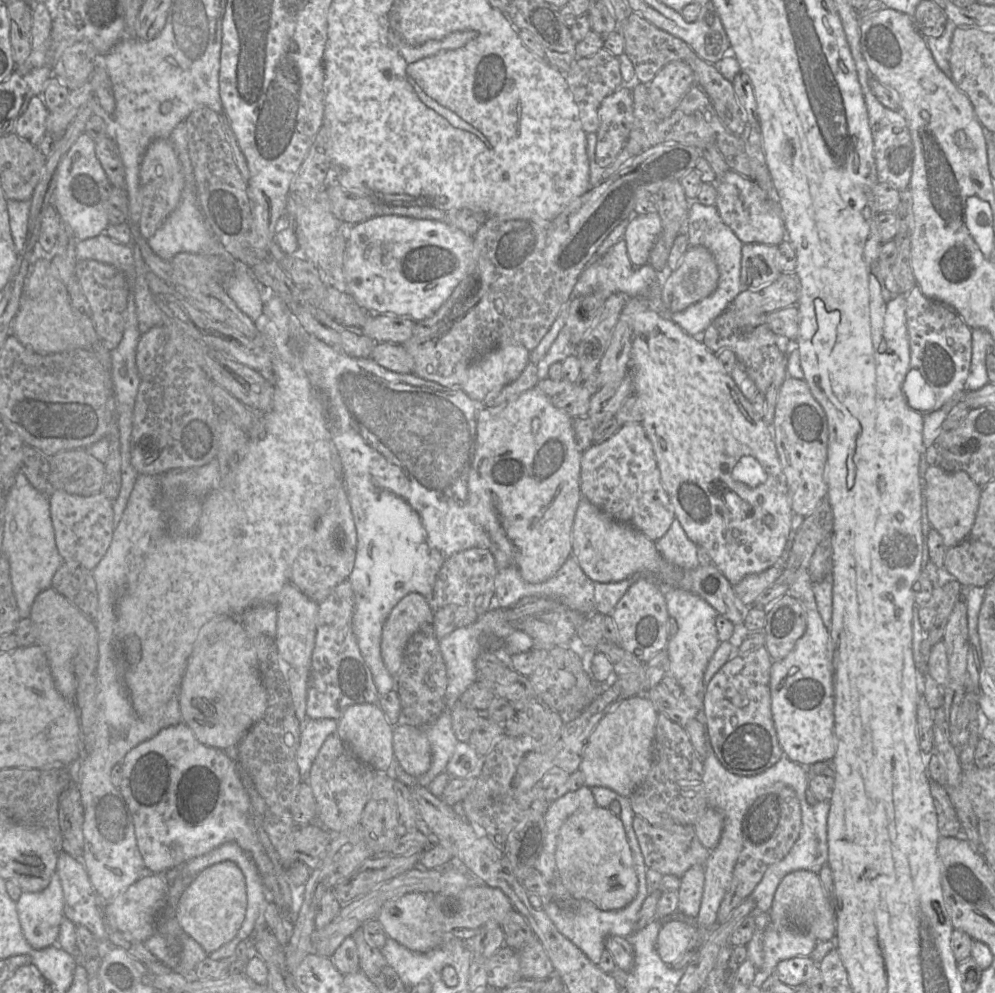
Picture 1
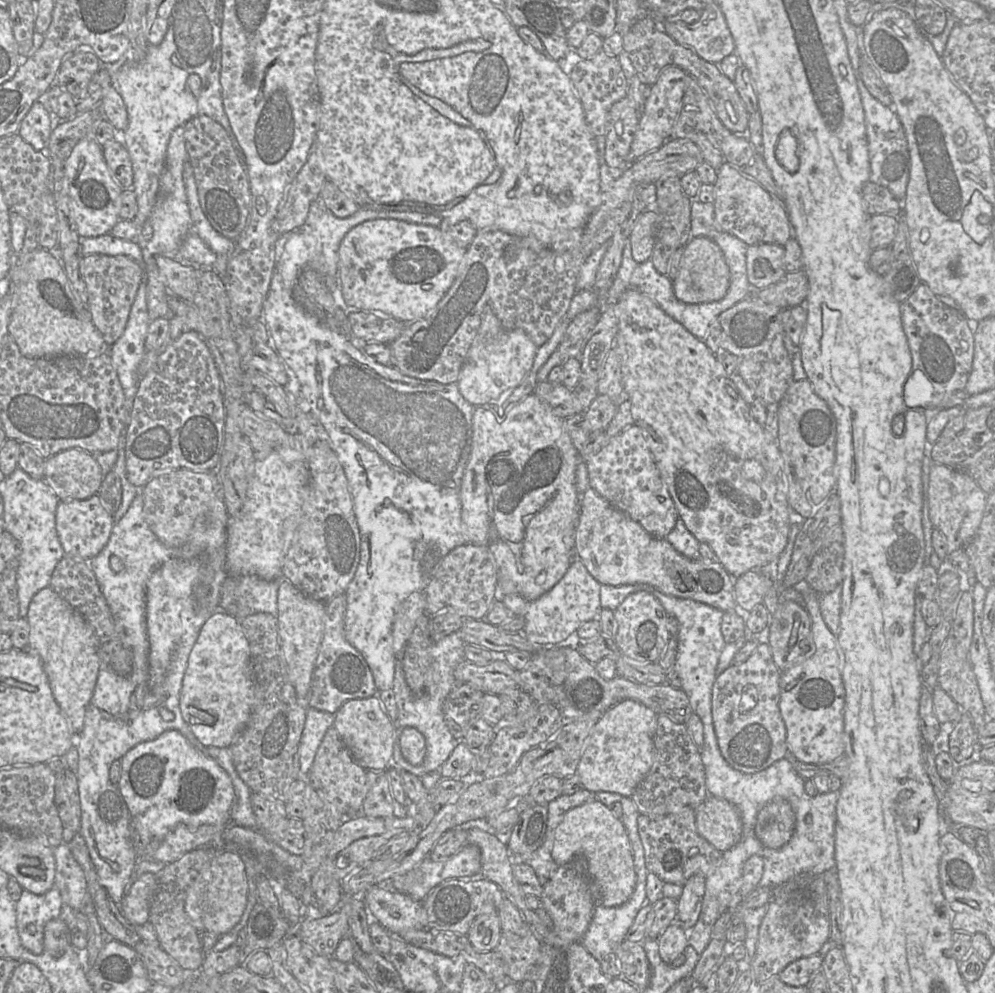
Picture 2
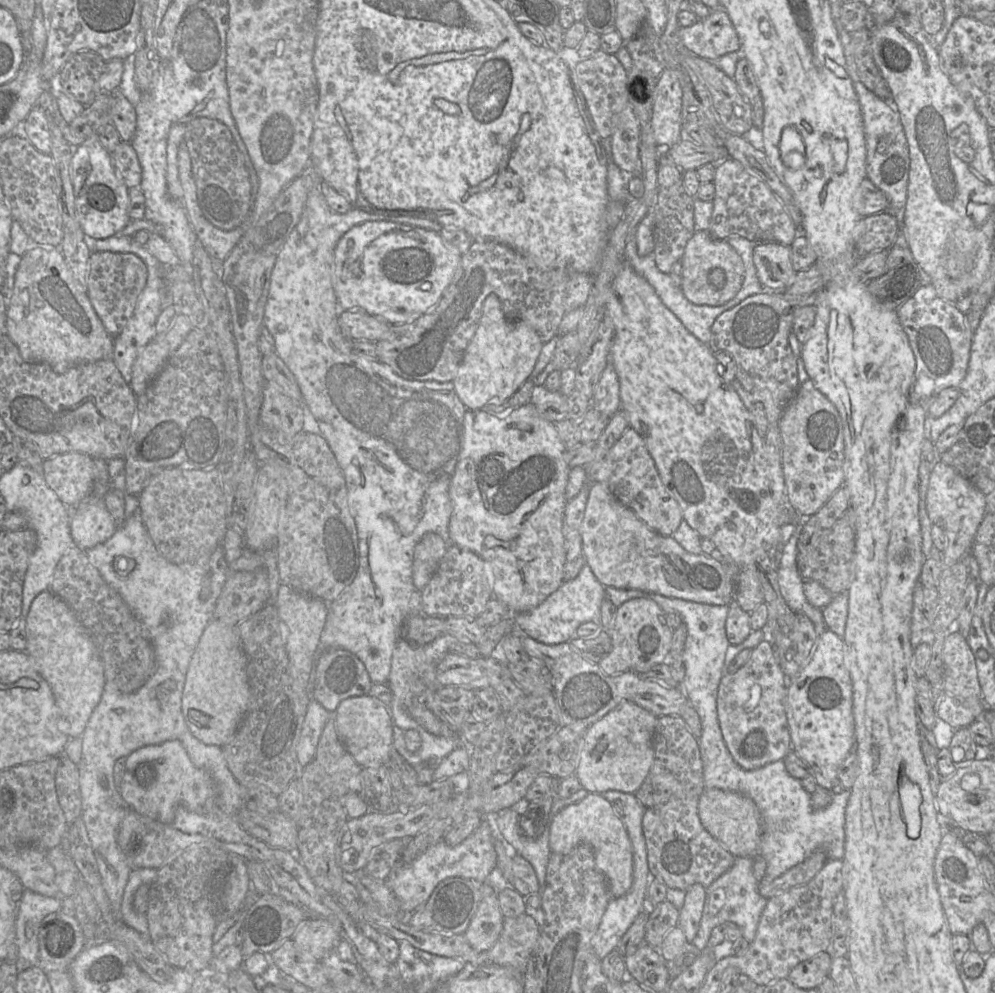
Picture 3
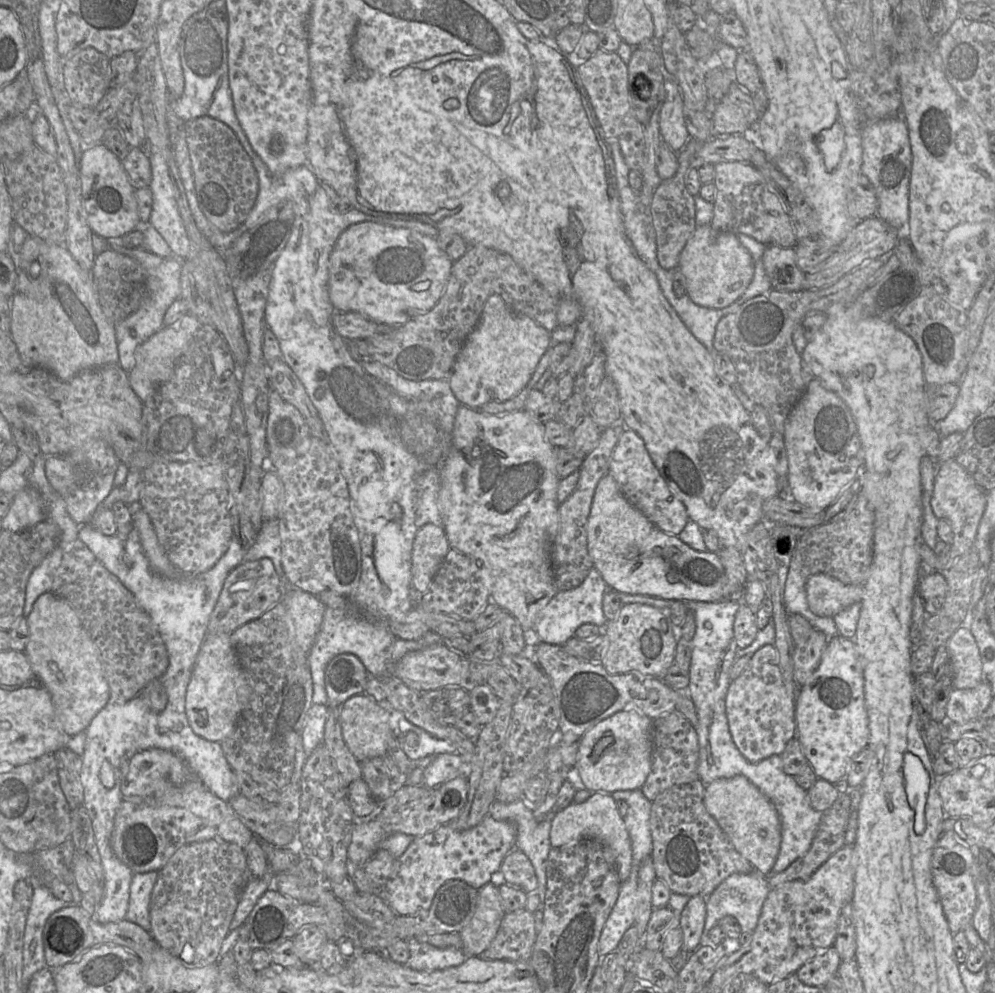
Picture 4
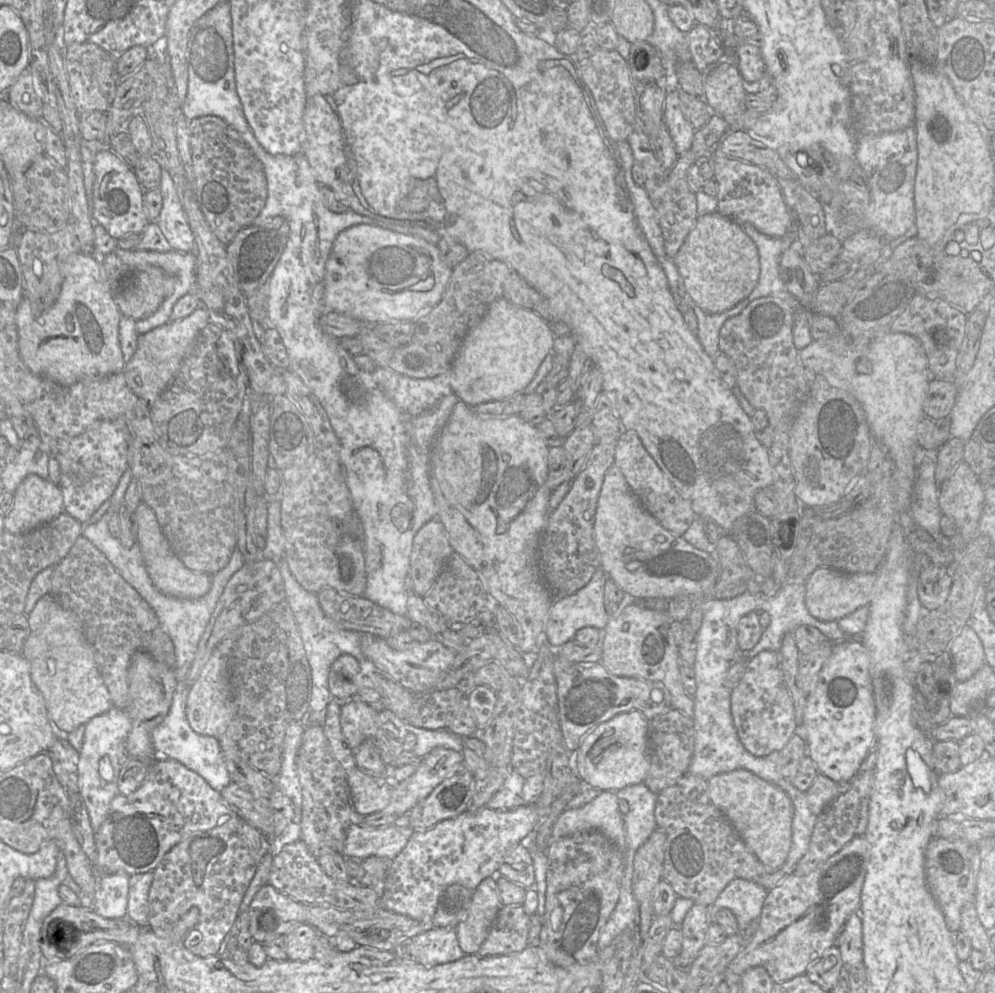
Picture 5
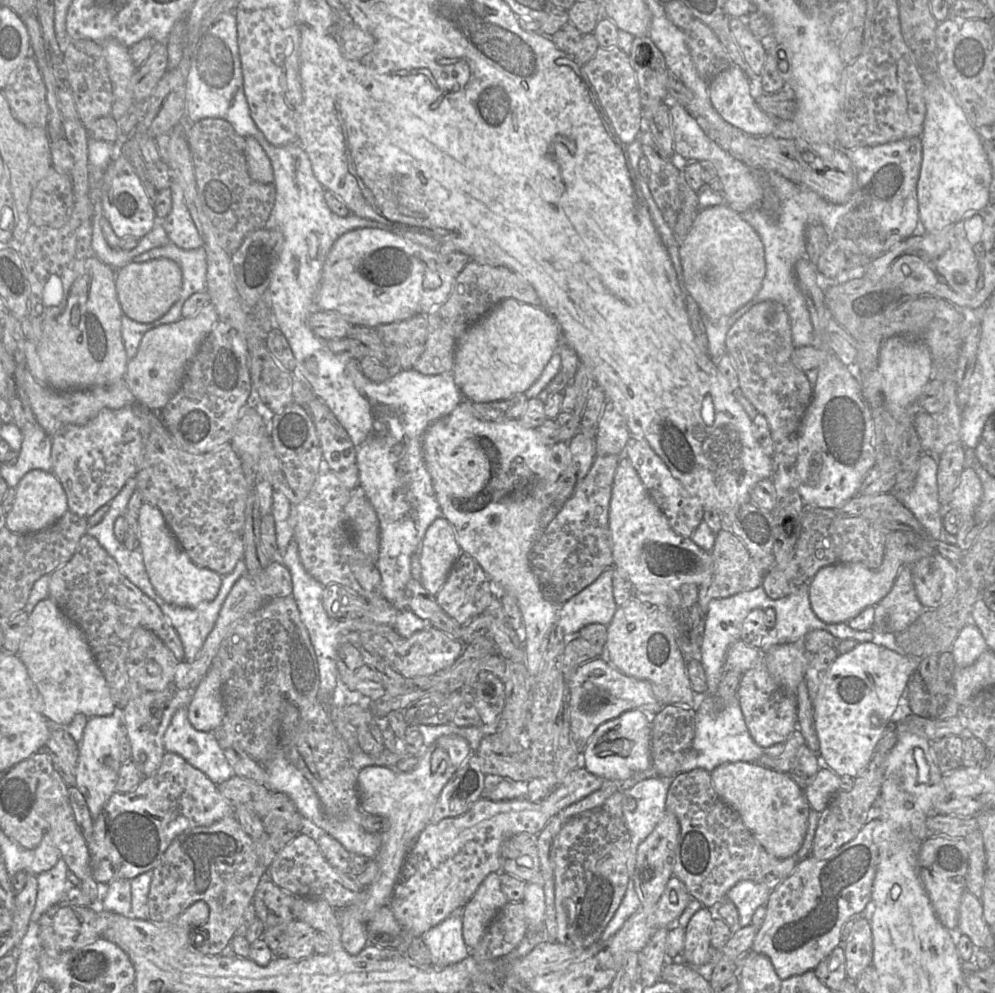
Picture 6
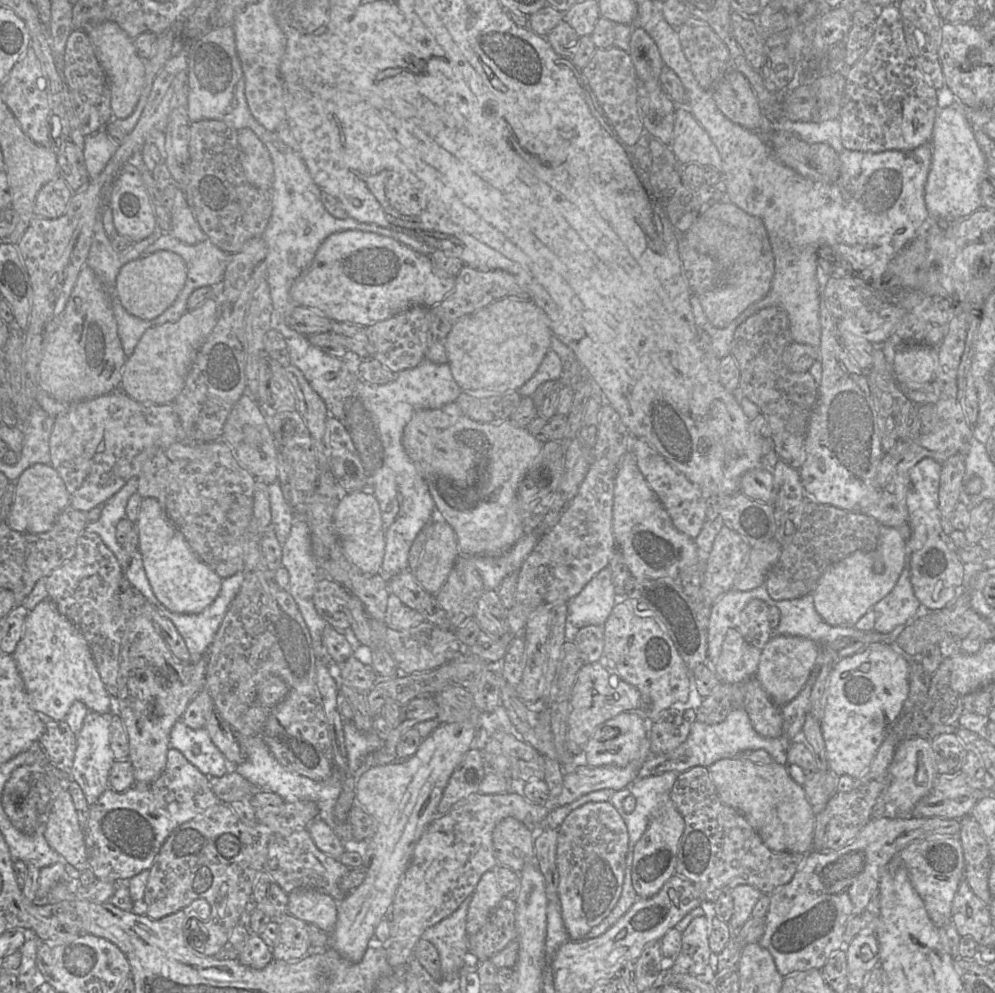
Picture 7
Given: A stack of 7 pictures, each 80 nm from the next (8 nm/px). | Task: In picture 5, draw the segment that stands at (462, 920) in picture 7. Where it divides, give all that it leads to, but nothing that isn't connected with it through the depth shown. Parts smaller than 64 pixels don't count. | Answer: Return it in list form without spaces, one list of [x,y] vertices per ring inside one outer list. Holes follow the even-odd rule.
[[[433,928],[413,937],[416,962],[433,967],[457,961],[466,955],[461,949],[456,928]]]

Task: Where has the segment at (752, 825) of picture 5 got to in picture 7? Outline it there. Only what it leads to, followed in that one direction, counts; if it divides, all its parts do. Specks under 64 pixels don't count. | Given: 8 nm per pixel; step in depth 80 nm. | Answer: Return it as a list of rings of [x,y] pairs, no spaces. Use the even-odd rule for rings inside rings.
[[[734,757],[717,761],[708,770],[721,802],[740,812],[771,851],[808,854],[814,850],[816,815],[803,786],[791,778],[788,764],[760,765]]]

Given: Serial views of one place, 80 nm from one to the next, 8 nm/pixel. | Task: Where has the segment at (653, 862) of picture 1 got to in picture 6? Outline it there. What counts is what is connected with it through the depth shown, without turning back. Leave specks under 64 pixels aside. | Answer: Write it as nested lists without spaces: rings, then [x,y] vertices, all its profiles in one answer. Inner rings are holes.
[[[702,768],[672,777],[665,806],[667,812],[677,817],[680,825],[673,876],[683,882],[690,895],[703,907],[716,908],[726,893],[742,880],[763,884],[772,891],[798,863],[796,857],[778,859],[768,854],[746,828],[739,814],[719,798],[710,773]]]

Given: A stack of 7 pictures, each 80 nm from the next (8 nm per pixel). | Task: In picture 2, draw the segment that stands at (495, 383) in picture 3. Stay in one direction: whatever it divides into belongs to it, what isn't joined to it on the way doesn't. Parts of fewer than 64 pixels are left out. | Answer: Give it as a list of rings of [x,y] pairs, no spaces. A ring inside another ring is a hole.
[[[486,307],[477,335],[460,370],[457,381],[460,393],[473,406],[497,399],[523,381],[531,371],[537,349],[524,330],[504,329],[491,307]]]

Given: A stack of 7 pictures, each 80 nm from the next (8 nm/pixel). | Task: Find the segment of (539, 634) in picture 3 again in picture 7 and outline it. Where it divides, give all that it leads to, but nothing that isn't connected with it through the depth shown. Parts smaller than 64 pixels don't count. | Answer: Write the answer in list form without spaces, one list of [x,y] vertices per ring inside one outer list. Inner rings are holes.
[[[607,566],[567,603],[568,622],[571,628],[582,628],[588,625],[603,626],[614,606],[626,599],[625,595],[615,594],[612,570]]]

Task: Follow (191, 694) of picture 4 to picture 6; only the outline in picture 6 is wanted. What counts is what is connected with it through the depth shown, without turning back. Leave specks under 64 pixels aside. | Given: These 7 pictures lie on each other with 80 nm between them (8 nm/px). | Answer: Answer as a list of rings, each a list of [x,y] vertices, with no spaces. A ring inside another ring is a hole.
[[[216,668],[208,670],[186,710],[188,721],[195,730],[214,733],[222,726],[225,709],[220,675]]]

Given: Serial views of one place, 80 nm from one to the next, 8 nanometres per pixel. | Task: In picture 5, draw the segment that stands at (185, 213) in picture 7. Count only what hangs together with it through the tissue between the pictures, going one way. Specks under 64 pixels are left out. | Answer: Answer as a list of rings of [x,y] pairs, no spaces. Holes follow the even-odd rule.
[[[162,168],[158,188],[161,191],[163,205],[157,218],[157,225],[172,249],[183,253],[195,252],[194,234],[179,199],[173,178],[164,168]]]

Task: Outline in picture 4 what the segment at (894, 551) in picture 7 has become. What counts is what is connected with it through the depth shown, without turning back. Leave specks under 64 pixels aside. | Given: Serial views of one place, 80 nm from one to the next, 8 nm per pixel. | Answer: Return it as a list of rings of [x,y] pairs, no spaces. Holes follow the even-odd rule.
[[[825,574],[810,576],[805,589],[811,612],[827,618],[833,618],[851,605],[861,603],[864,596],[863,585],[845,585]]]

